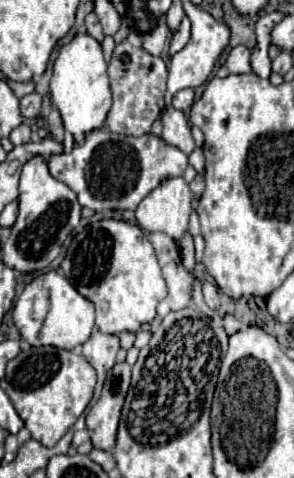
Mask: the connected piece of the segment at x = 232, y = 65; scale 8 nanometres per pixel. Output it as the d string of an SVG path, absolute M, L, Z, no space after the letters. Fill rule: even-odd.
M244 45L240 47L234 47L228 55L228 61L226 61L226 67L232 75L242 75L242 73L250 73L252 67L250 67L250 57L252 57L252 51Z

